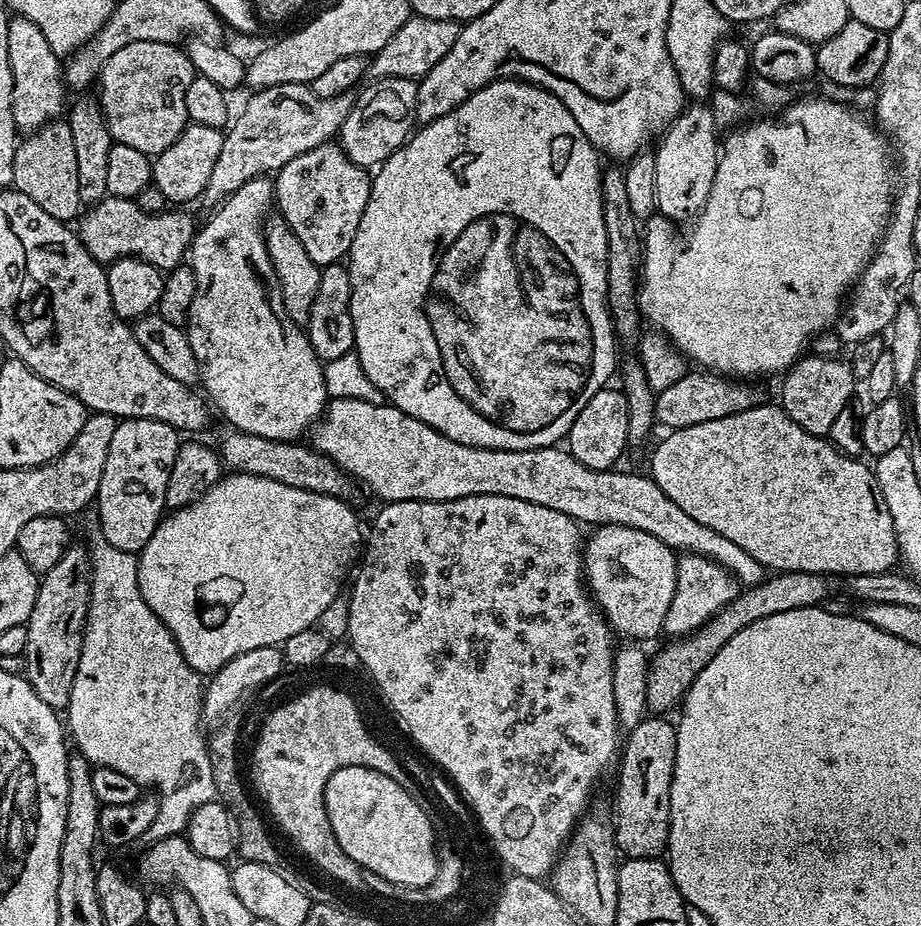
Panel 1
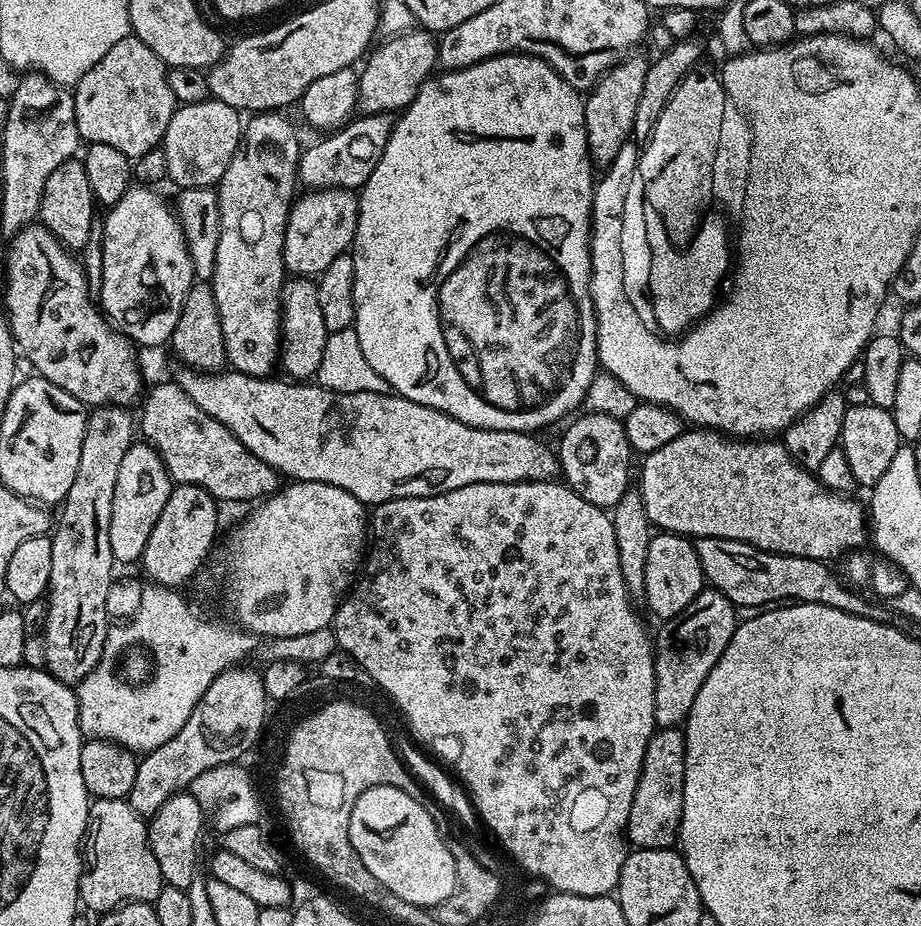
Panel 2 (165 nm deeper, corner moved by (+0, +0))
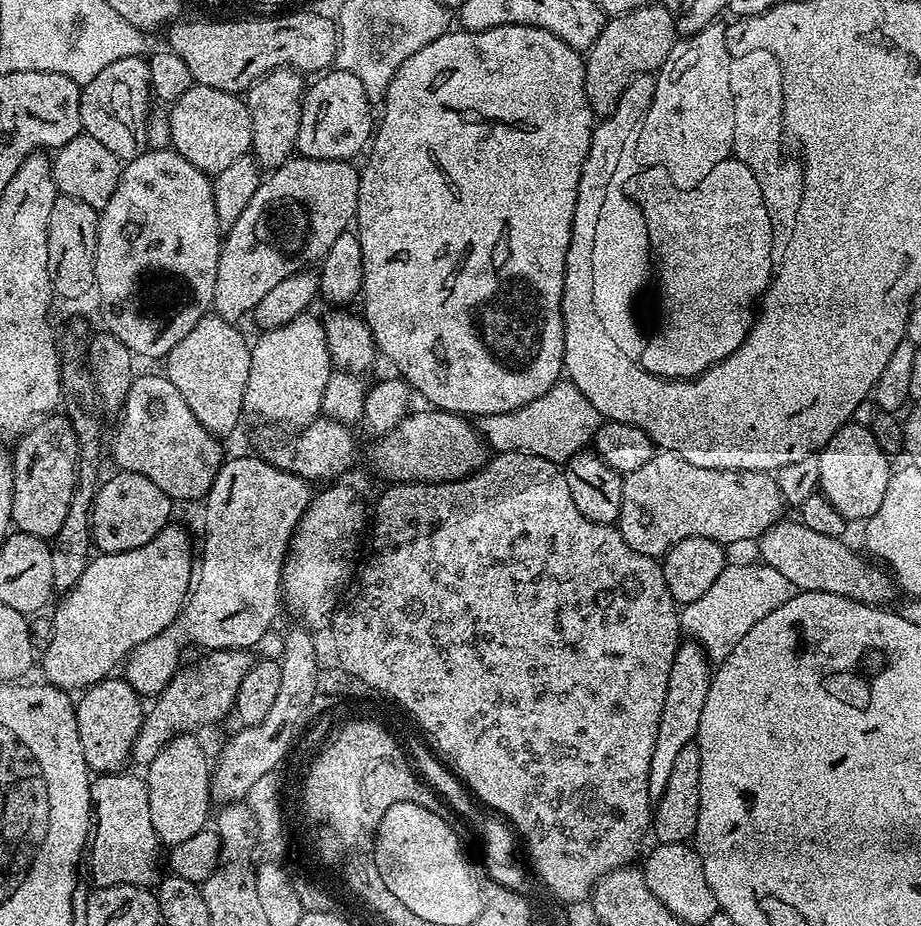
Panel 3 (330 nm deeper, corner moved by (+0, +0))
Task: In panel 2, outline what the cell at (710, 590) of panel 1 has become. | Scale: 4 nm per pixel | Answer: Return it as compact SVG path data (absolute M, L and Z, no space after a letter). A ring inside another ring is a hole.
M705 587L703 592L686 606L676 616L663 621L659 626L660 637L657 635L654 640L656 650L656 686L654 688L654 718L656 727L660 730L672 730L683 725L690 714L690 706L694 706L694 698L698 698L698 690L702 690L702 682L706 682L706 674L714 670L714 662L722 658L722 650L730 642L738 623L738 609L735 604L730 603L721 592L715 588Z

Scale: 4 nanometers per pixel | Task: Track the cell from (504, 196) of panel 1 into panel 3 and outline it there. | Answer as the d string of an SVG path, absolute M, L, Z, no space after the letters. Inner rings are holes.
M507 24L506 26L494 26L490 30L481 32L465 32L463 30L449 30L443 32L430 46L422 46L418 54L410 54L402 66L394 74L390 82L388 92L385 94L382 107L384 117L379 117L378 127L370 141L370 151L367 153L368 161L360 172L360 185L358 186L358 206L354 231L360 237L362 246L362 266L364 267L364 287L362 289L362 301L364 309L362 315L364 321L370 326L372 336L376 340L379 355L384 356L397 368L399 375L408 383L409 389L416 392L424 400L429 400L433 409L442 412L454 412L457 416L465 418L479 418L490 414L504 414L513 412L546 394L550 386L554 386L561 379L564 370L564 319L562 318L562 290L564 289L564 263L566 262L566 250L570 246L570 234L574 222L574 206L578 198L578 182L582 174L582 166L586 162L586 154L592 145L592 130L594 127L594 113L586 98L586 70L584 69L585 57L577 49L571 48L558 34L550 34L550 30L542 30L538 26L526 26L525 24Z

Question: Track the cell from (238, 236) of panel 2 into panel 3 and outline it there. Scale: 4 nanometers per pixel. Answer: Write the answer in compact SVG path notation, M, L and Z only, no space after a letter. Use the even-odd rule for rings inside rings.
M276 68L273 72L267 72L263 78L257 80L246 93L246 103L252 119L252 147L251 155L257 164L268 170L275 170L284 164L293 155L296 139L298 138L298 126L302 122L302 106L300 101L304 98L306 80L301 73L294 68Z

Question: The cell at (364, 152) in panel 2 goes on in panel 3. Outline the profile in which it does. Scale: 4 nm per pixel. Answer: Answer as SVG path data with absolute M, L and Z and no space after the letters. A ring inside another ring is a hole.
M299 154L293 155L279 168L269 171L263 177L258 186L258 190L254 190L254 198L250 198L250 202L246 206L246 210L242 210L242 214L238 218L238 222L234 222L232 228L227 229L226 235L222 240L222 251L218 258L218 278L214 282L214 298L212 299L212 308L215 315L224 317L225 320L233 322L239 321L239 316L251 313L258 306L258 302L262 302L263 296L274 290L274 286L278 286L278 282L282 282L286 278L290 278L295 272L302 272L311 269L313 265L324 259L324 255L330 250L330 246L334 246L334 242L338 239L338 234L349 231L350 225L356 218L356 207L358 206L358 186L360 185L360 172L357 165L347 160L315 160L314 158L306 158Z

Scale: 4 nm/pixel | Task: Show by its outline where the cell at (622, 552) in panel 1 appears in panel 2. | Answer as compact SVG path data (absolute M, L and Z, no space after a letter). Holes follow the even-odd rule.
M657 531L650 542L650 554L646 562L646 582L648 591L646 608L654 615L666 621L676 616L706 587L702 562L696 553L696 545L687 536L678 536L674 532Z

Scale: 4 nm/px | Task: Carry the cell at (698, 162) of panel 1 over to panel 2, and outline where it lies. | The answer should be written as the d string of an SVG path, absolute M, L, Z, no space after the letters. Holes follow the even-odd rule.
M700 71L687 72L680 80L680 85L674 90L670 102L666 102L640 154L640 173L644 183L644 198L647 207L660 217L669 235L674 238L684 235L687 237L697 227L702 216L700 207L708 199L713 199L714 181L718 176L716 155L720 149L722 118L724 117L724 84L715 71Z

